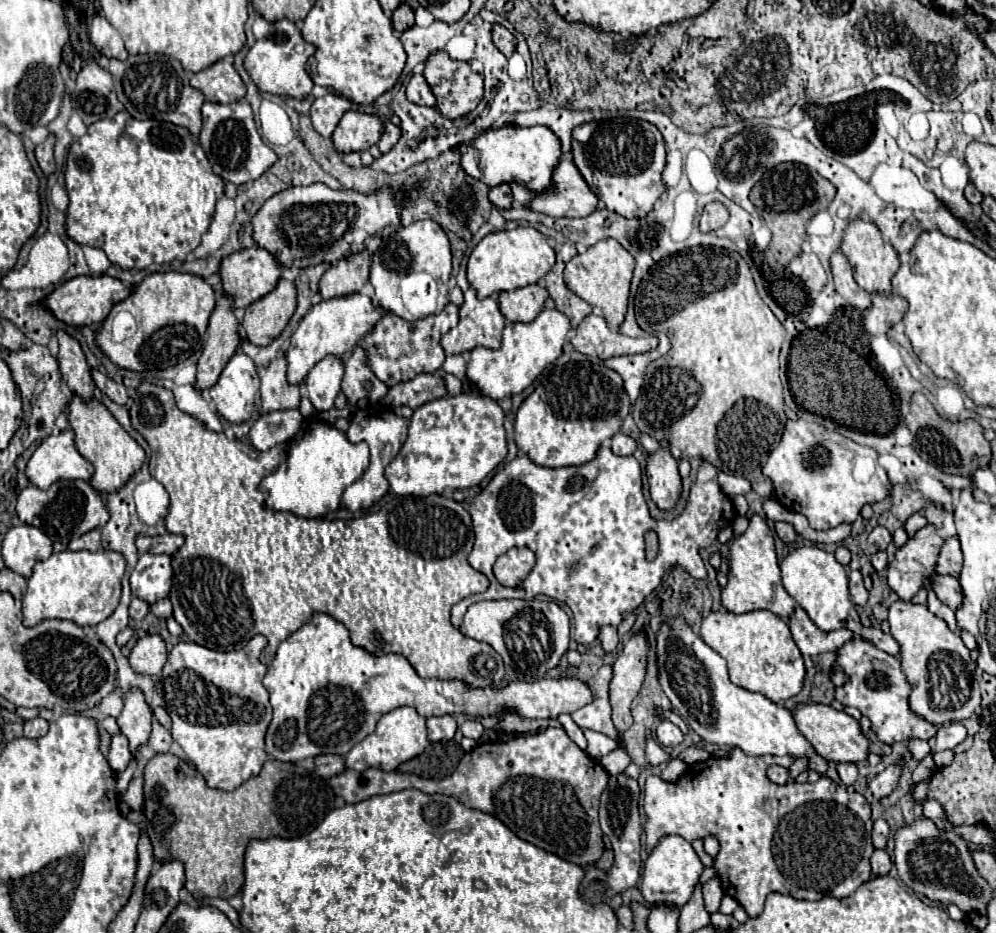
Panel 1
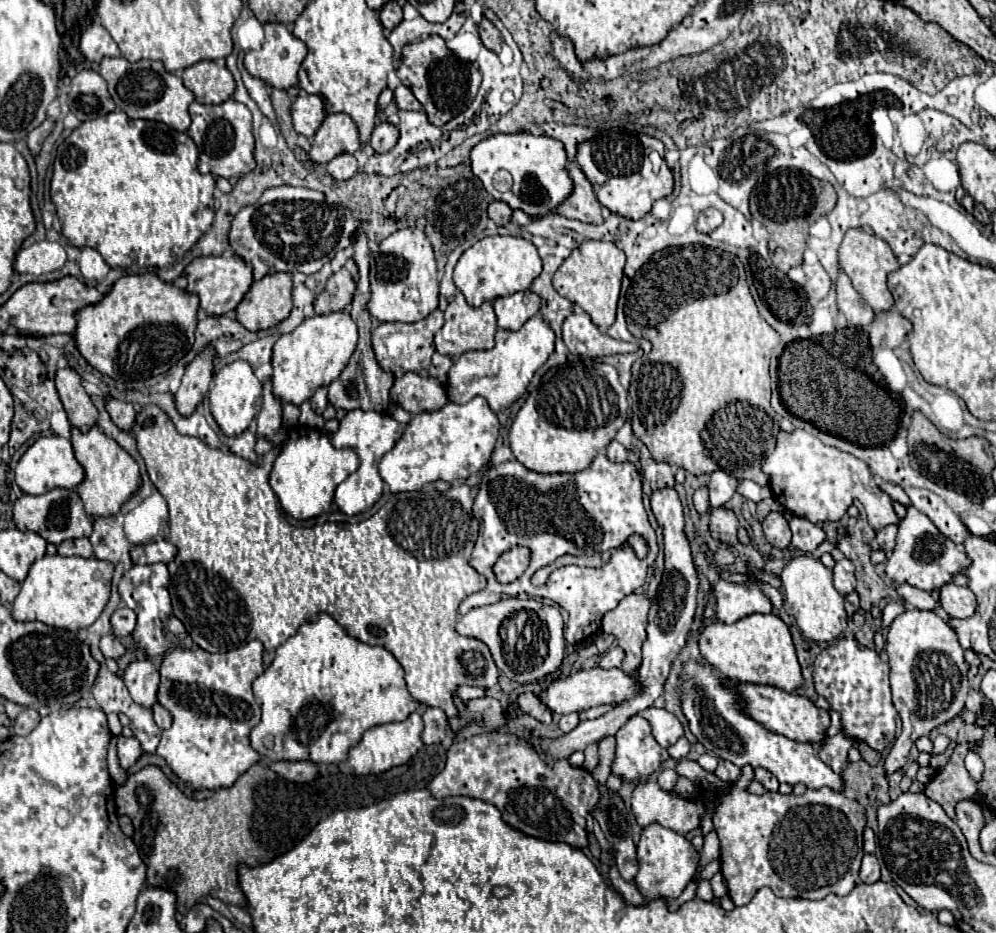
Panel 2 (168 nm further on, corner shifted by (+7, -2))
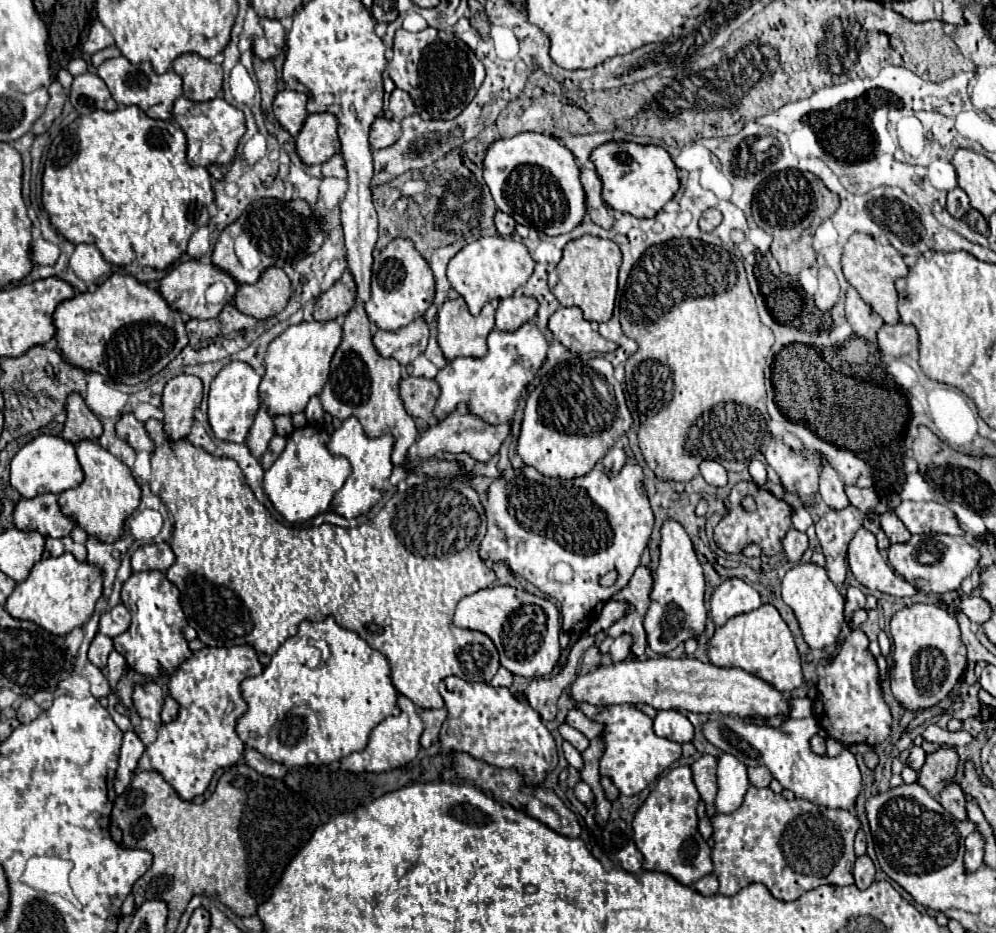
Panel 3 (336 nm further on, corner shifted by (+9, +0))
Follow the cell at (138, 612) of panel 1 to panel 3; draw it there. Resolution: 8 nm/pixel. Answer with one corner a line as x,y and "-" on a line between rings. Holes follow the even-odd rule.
119,603
117,607
113,607
113,609
109,609
107,613
101,615
99,633
107,635
107,637
117,637
123,631
127,631
129,623
131,623
129,611
127,611
127,607
123,607
123,603

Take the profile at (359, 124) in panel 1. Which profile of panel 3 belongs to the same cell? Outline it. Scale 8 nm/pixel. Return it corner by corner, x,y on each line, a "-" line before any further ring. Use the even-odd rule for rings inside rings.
317,113
309,115
307,121
303,123
303,129
297,135
297,153
305,165
323,165
327,159
337,155
341,151
341,141
339,141
339,121
331,113

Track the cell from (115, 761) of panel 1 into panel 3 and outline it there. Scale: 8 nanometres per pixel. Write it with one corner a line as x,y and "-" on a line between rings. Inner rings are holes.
127,731
123,735
123,745
121,745
121,753
119,753
119,767
117,767
117,781
115,781
117,795
121,795
123,789
131,783
143,751
145,751
143,741
133,731

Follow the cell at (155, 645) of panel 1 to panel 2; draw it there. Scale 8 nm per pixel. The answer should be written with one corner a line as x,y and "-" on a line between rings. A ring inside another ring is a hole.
151,659
133,661
123,677
133,701
141,707
151,709
157,703
157,689
159,689
159,671
155,669

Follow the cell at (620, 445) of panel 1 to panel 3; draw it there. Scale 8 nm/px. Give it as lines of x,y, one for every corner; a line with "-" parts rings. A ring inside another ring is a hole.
613,445
613,447
607,451
607,455
603,457
605,467
607,467
609,471
613,471
613,473
617,473
617,471
625,465
625,461
627,461
627,453
625,453
625,449
619,447
619,445

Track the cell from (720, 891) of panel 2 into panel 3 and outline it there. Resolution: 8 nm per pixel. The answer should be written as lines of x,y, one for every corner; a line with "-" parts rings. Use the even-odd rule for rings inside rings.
687,765
673,767
659,777
657,785
633,819
633,839
637,849
645,857
645,871
667,873
681,885
693,885
697,879
713,873
711,849
697,831
697,803
699,793

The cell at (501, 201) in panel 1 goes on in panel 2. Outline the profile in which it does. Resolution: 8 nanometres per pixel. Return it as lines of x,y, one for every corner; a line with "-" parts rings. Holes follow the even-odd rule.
493,201
489,205
489,217
495,221
497,227
505,227
511,221
511,207
505,205
503,201

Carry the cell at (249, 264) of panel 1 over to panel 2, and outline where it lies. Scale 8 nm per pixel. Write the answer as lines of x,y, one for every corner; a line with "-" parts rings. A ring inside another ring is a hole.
221,255
221,257
197,257
185,267
187,277
187,293
195,293
199,297
199,307
209,315
225,315
235,309
253,283
251,267
239,259
237,255

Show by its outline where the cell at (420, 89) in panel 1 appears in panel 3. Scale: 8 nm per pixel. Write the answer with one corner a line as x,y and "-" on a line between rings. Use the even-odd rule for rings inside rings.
395,89
391,93
391,97
389,97
389,109
391,109
395,121
401,121
401,119
405,119
405,117
409,117
409,115
415,113
415,105
413,105
409,93
405,93
401,89

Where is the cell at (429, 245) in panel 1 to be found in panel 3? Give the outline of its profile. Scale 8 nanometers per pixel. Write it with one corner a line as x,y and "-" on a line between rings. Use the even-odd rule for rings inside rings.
397,237
393,239
373,263
373,281
371,281
371,299
365,303
369,319
385,331
395,331
409,325
413,319
421,317
435,297
435,279
429,263
415,249
411,239

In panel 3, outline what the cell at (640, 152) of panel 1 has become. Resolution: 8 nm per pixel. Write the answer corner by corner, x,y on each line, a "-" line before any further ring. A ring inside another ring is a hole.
609,141
595,147
589,155
603,183
603,201
615,211
633,217
655,217
657,211
677,193
677,167
669,153
657,145
639,145
631,141

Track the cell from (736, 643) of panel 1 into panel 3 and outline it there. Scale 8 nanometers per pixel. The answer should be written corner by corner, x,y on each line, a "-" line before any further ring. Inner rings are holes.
761,605
755,611
731,617
723,627
715,629
707,645
707,657
717,667
737,667
743,669
767,683
775,689
789,693
803,685
799,653
793,641
793,635
787,623
781,619
779,611
773,605

